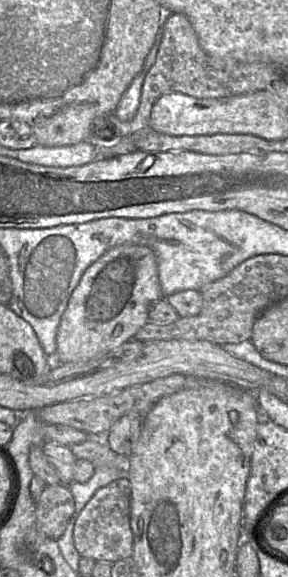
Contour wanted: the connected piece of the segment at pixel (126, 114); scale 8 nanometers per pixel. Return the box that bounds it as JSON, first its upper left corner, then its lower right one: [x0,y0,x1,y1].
[114,27,162,122]

